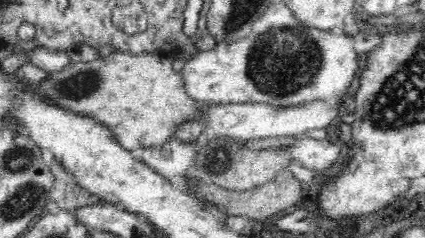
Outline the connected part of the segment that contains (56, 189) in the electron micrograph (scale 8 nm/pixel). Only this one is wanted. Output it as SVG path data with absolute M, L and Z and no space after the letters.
M54 158L49 166L52 176L54 176L54 181L50 188L50 193L48 193L48 198L56 202L63 210L74 214L77 209L93 202L106 202L78 185L74 175L64 169L60 161Z

